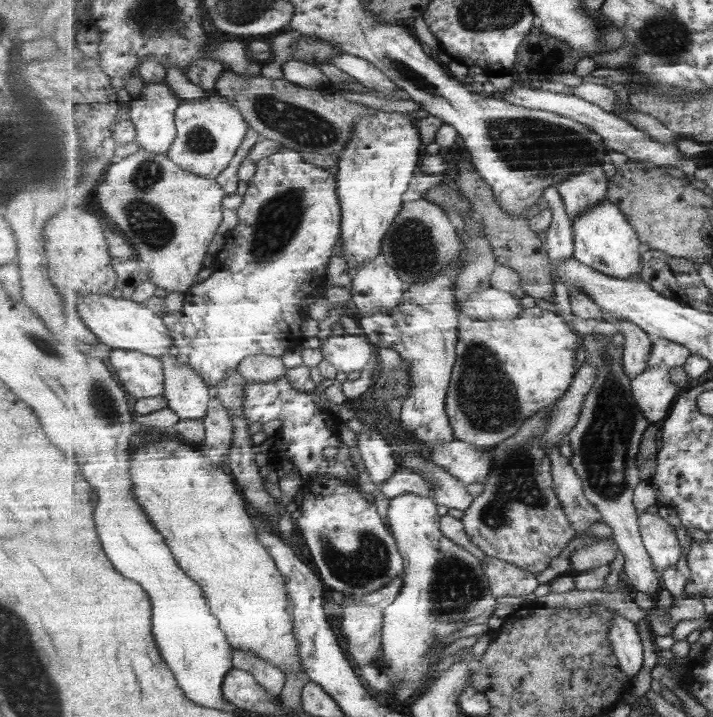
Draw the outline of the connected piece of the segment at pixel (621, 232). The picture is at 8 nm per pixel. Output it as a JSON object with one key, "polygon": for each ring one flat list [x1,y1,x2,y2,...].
{"polygon":[[608,198,603,199,597,206,577,216,573,224,575,258,609,276,625,279,638,274,641,280,644,246,638,232,618,204]]}

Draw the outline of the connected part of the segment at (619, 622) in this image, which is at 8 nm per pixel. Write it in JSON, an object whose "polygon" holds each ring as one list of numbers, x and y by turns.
{"polygon":[[612,611,610,639,618,657,618,665,630,678,635,678,643,668,643,644,637,623]]}

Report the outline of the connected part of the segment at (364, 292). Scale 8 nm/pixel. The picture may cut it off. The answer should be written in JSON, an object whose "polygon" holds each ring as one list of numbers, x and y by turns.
{"polygon":[[381,254,353,273,352,288,353,313,359,317,397,308,402,303,407,284]]}

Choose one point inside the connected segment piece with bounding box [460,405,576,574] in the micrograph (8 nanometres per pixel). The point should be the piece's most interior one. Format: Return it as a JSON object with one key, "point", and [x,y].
{"point":[518,517]}

